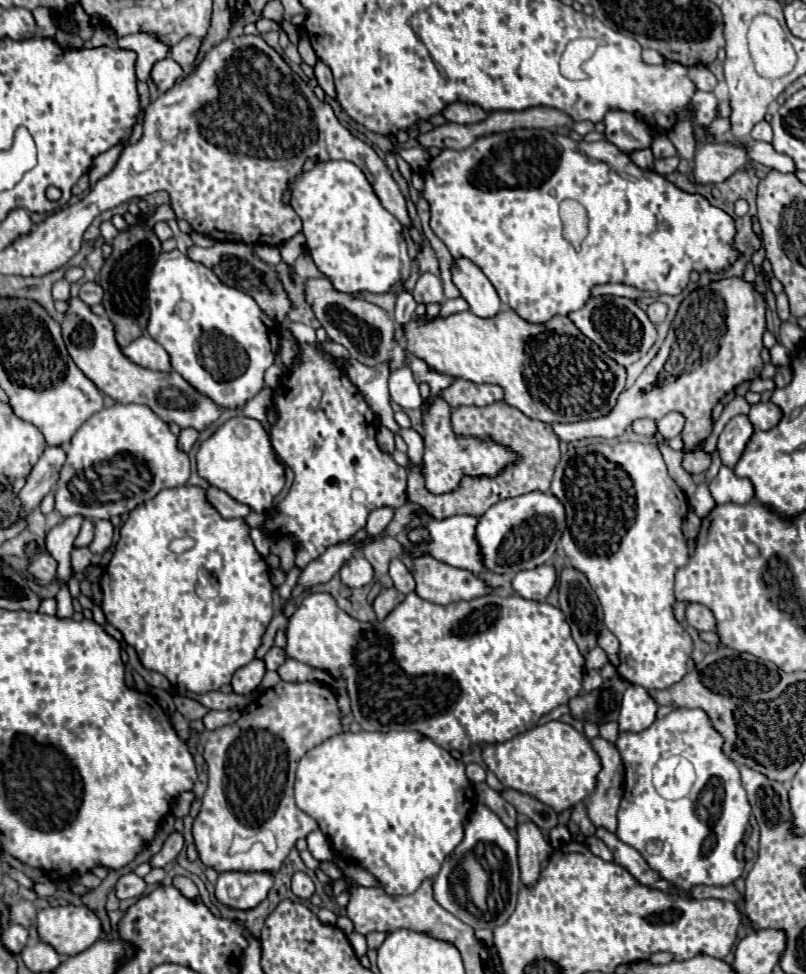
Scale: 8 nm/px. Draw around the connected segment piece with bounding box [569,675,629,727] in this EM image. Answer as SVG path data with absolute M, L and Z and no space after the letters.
M615 675L613 679L603 681L603 685L591 693L579 693L569 701L571 717L581 723L595 723L597 727L609 721L617 721L619 707L621 707L621 695L629 683Z

